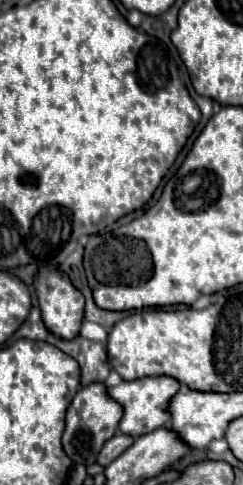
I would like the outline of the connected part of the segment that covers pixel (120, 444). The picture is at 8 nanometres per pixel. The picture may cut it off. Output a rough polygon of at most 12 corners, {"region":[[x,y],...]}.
{"region":[[113,435],[97,455],[99,465],[109,465],[129,445],[133,437]]}

